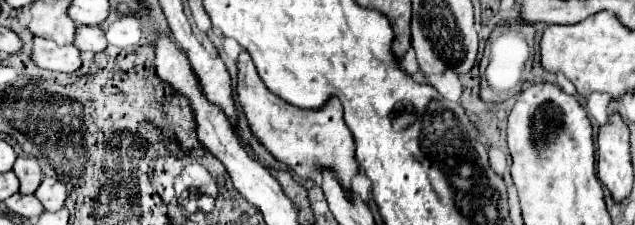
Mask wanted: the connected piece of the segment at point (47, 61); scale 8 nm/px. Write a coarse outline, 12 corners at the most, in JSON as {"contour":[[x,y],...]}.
{"contour":[[34,38],[32,60],[40,68],[76,72],[76,46]]}

